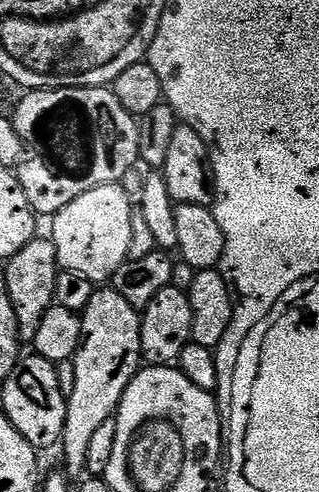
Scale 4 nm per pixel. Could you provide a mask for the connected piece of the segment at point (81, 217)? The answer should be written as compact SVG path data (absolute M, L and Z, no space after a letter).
M121 183L96 186L80 194L80 198L68 202L64 210L52 217L52 239L56 246L59 269L76 270L76 274L84 274L84 278L106 282L120 265L126 263L130 255L135 209L132 207L132 196L122 187Z

